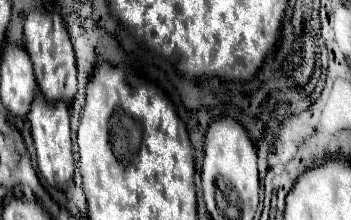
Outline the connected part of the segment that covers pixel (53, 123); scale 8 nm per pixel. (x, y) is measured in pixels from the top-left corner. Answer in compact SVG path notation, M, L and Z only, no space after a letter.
M41 94L35 96L33 108L29 112L31 122L31 136L37 150L37 164L41 176L47 180L53 188L63 188L73 178L73 150L71 150L71 130L69 130L69 108L65 104L57 104L57 108L49 108L45 100L41 100Z

